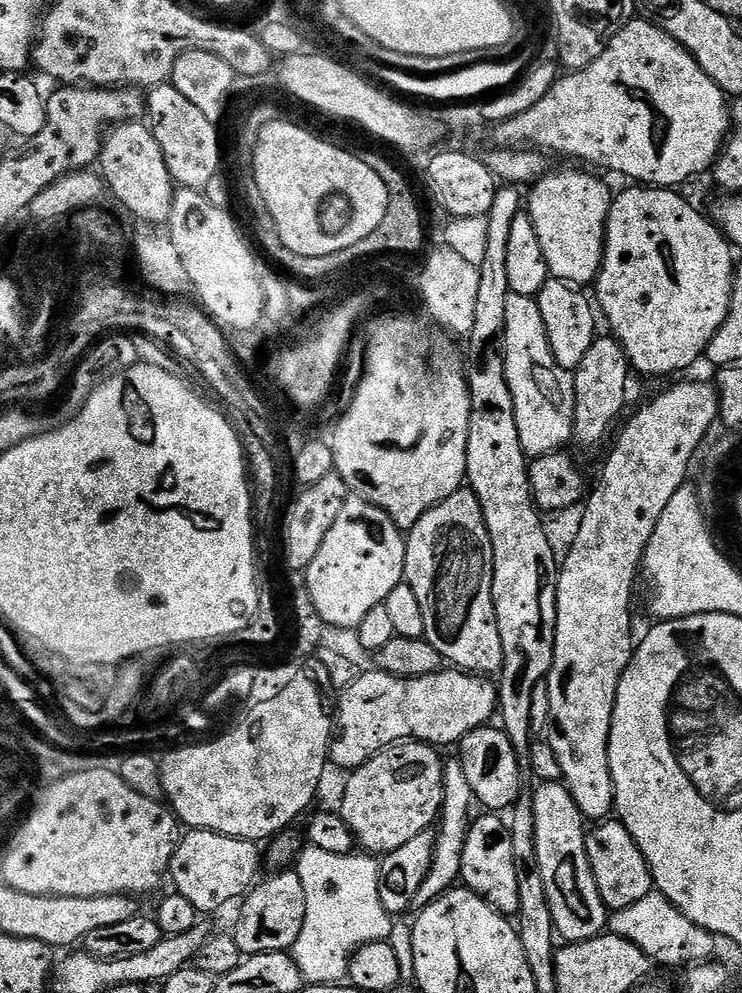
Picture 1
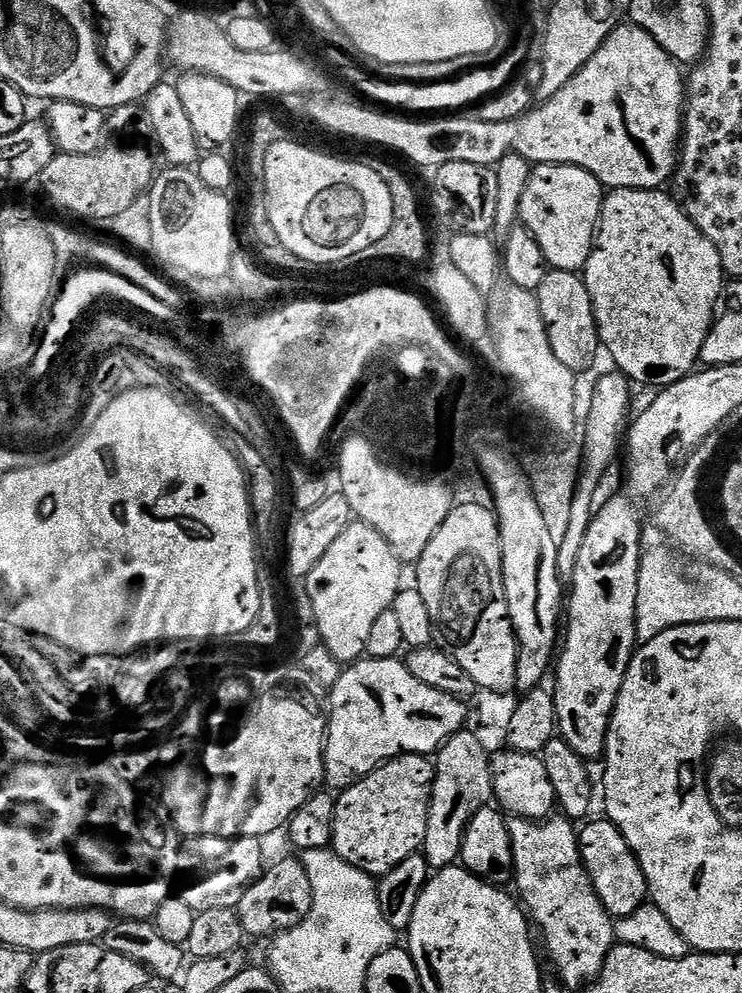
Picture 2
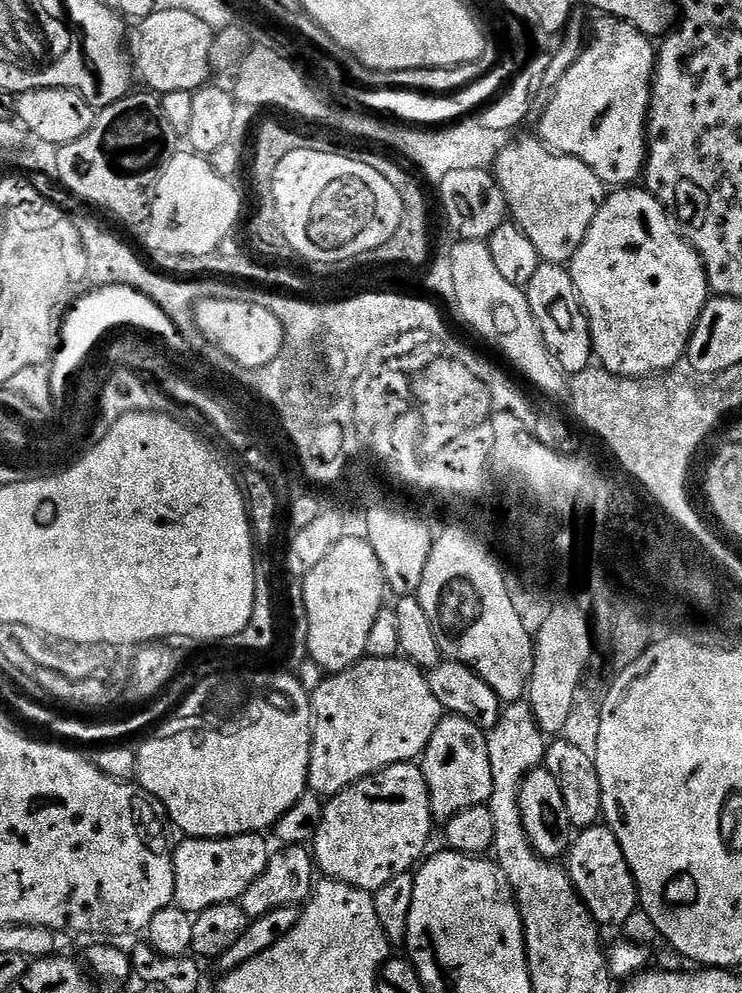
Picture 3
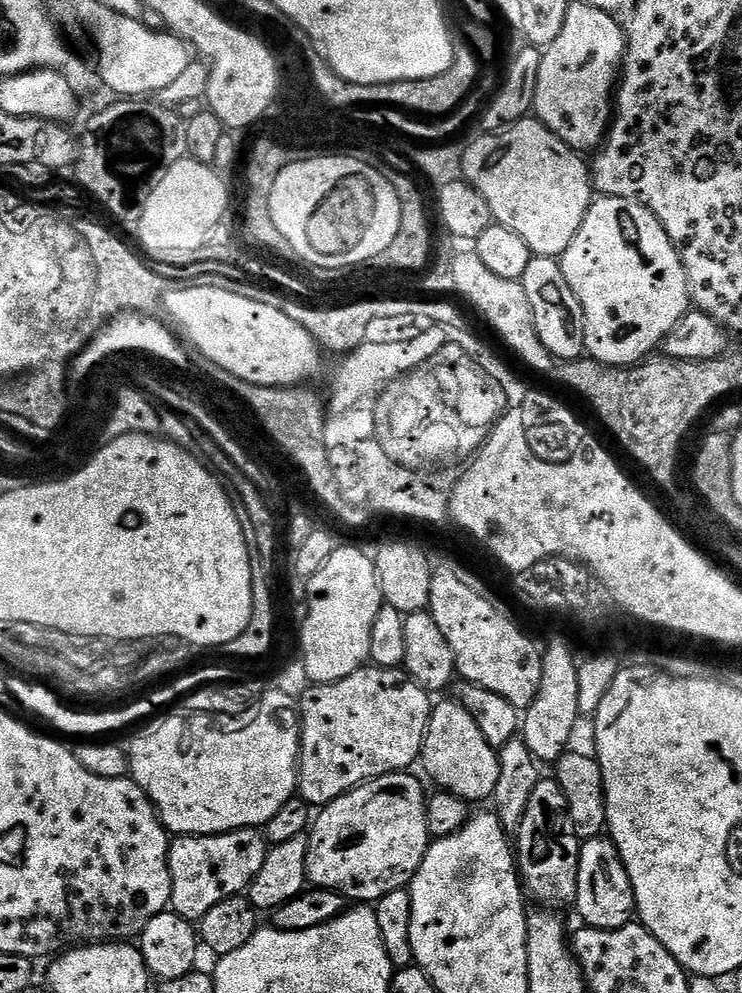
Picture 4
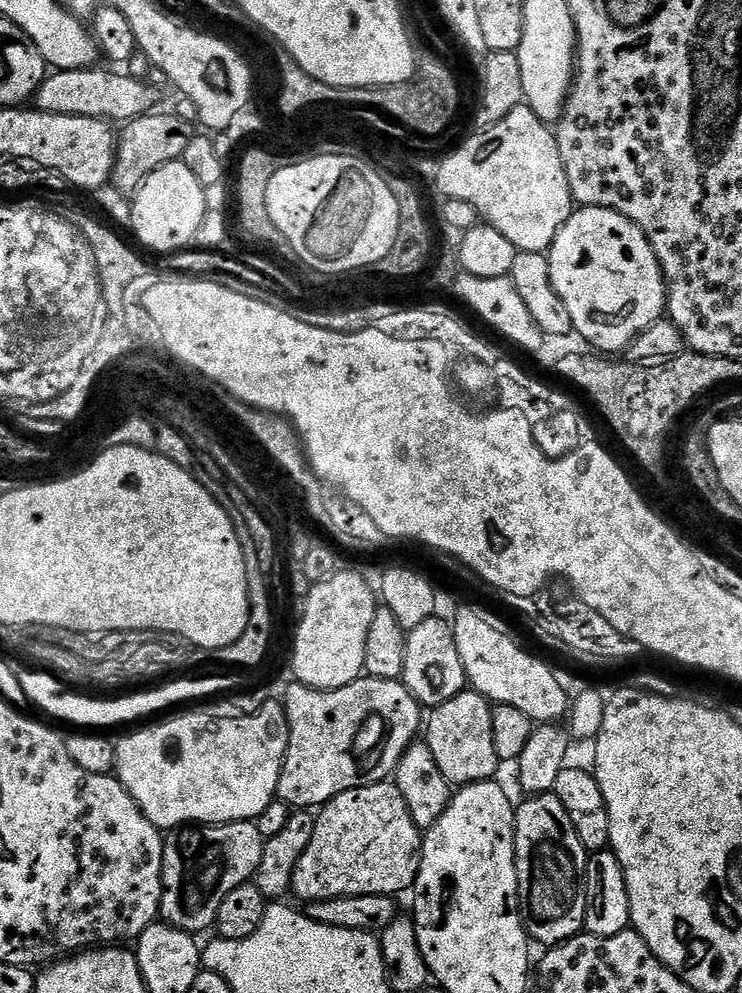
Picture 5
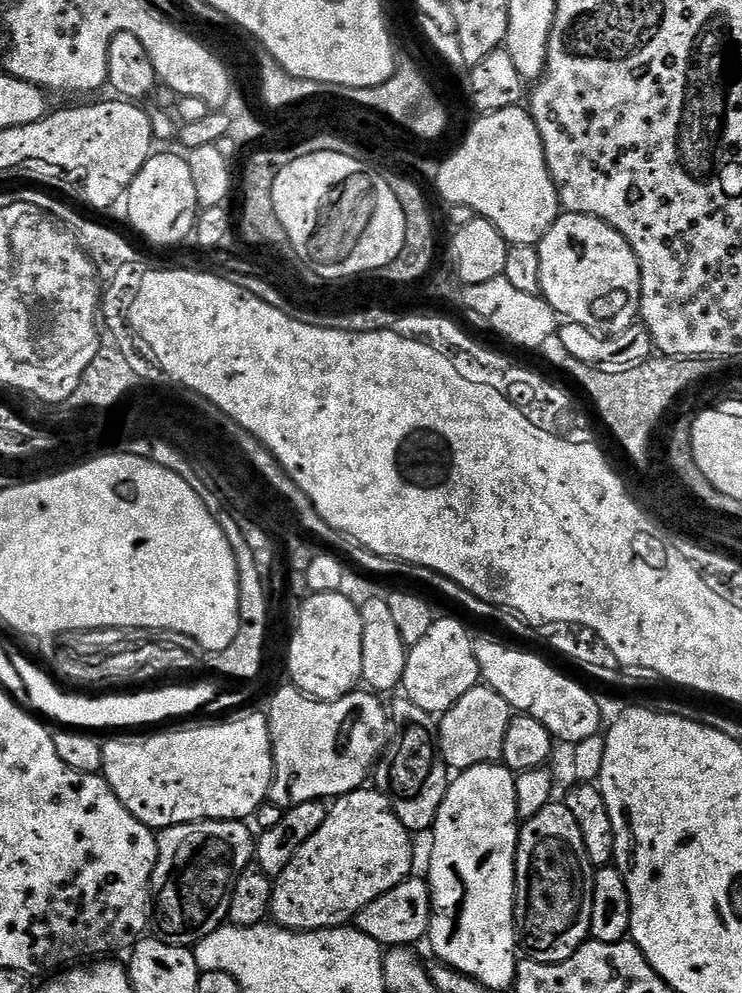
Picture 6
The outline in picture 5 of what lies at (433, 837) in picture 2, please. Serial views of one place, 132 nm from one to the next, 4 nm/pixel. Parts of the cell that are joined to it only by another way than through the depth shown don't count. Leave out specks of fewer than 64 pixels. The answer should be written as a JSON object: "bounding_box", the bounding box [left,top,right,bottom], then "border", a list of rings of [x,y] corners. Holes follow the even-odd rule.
{"bounding_box":[426,690,502,786],"border":[[[471,690],[460,692],[450,702],[442,702],[431,709],[426,720],[426,742],[430,746],[430,754],[434,754],[434,762],[438,770],[453,786],[477,784],[483,780],[493,779],[496,771],[502,768],[498,758],[498,750],[494,746],[492,733],[493,705],[480,693]]]}

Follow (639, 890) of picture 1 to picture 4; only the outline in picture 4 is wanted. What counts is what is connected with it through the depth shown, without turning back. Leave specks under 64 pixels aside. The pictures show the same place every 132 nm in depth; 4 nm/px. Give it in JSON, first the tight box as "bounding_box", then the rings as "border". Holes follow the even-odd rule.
{"bounding_box":[574,836,637,930],"border":[[[595,836],[581,843],[574,911],[584,919],[581,921],[587,927],[598,930],[618,930],[633,923],[637,911],[630,874],[611,839]]]}

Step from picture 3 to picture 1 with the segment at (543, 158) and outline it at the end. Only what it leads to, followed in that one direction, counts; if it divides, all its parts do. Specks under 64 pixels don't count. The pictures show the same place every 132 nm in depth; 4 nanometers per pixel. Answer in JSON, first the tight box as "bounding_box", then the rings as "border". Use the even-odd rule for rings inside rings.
{"bounding_box":[526,172,614,286],"border":[[[551,172],[531,185],[532,193],[526,196],[527,214],[534,222],[549,273],[573,286],[591,285],[604,261],[604,237],[614,192],[588,172]]]}

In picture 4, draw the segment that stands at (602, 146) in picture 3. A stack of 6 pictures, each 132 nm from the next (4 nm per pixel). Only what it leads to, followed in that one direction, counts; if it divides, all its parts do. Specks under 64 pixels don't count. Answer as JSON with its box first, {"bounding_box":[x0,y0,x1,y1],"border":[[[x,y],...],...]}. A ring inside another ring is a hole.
{"bounding_box":[532,2,626,150],"border":[[[580,2],[580,4],[573,3],[571,7],[569,7],[566,18],[562,22],[562,30],[558,30],[558,38],[554,38],[546,45],[540,57],[538,84],[534,90],[534,102],[532,103],[535,119],[545,124],[559,140],[566,142],[568,147],[573,150],[585,150],[584,148],[592,148],[591,150],[599,149],[608,130],[610,123],[610,101],[614,96],[614,85],[618,80],[618,69],[621,67],[624,59],[624,49],[626,47],[625,31],[621,28],[621,25],[620,28],[616,25],[615,20],[617,19],[613,15],[598,10],[597,8],[591,8],[586,2]]]}

